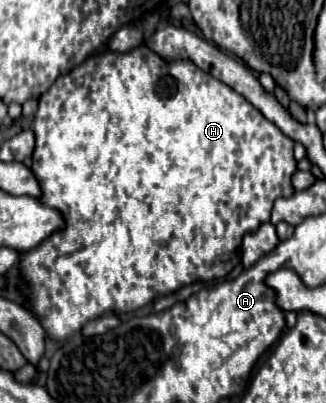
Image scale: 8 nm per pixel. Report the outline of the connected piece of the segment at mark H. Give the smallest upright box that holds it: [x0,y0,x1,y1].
[20,45,296,339]

